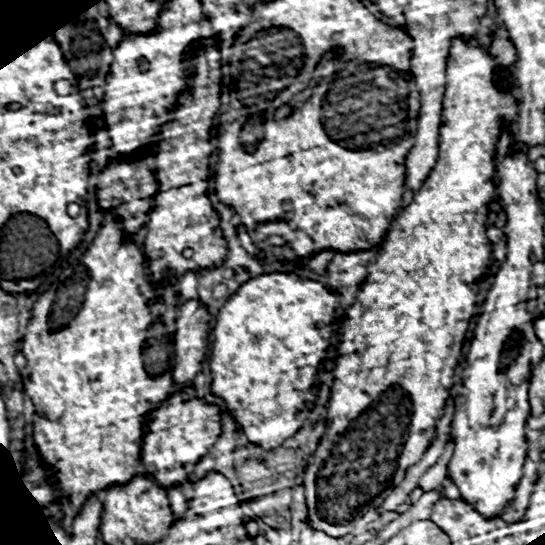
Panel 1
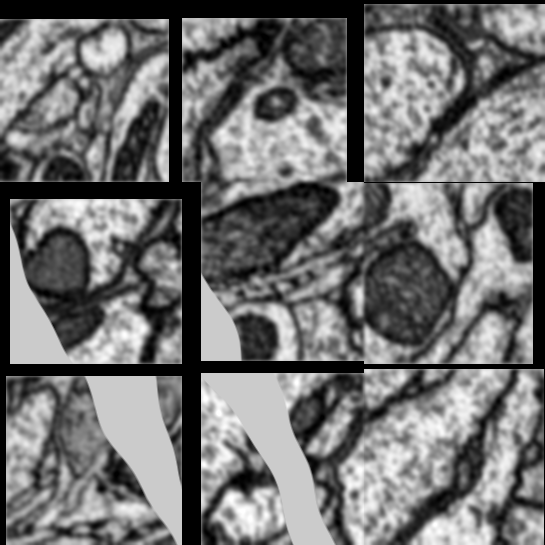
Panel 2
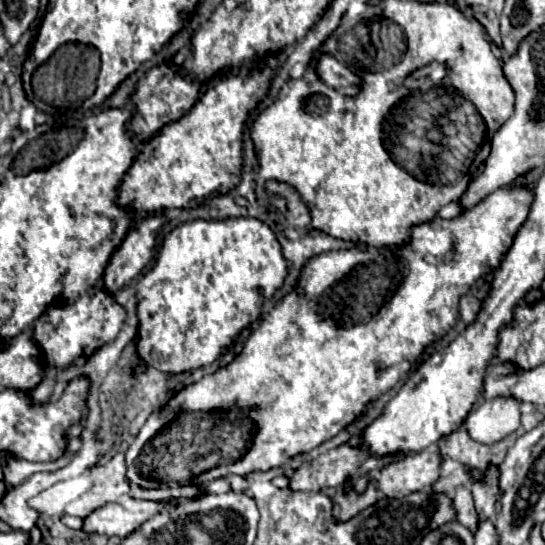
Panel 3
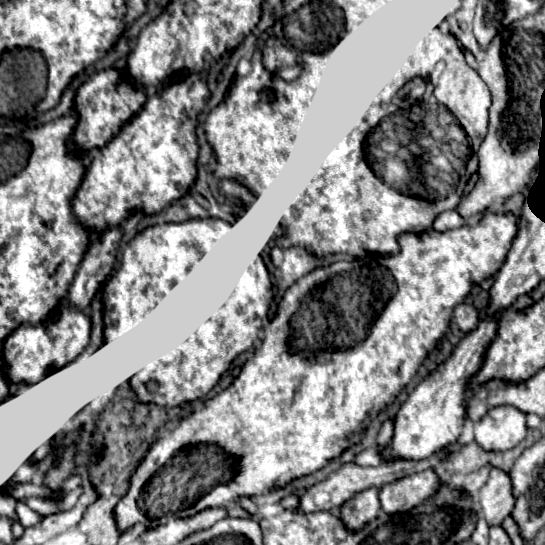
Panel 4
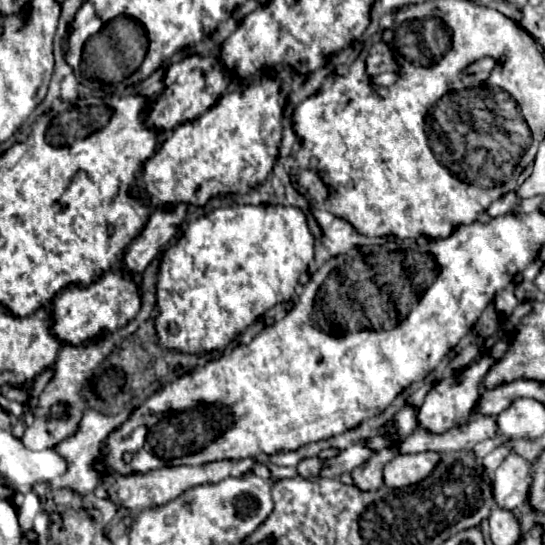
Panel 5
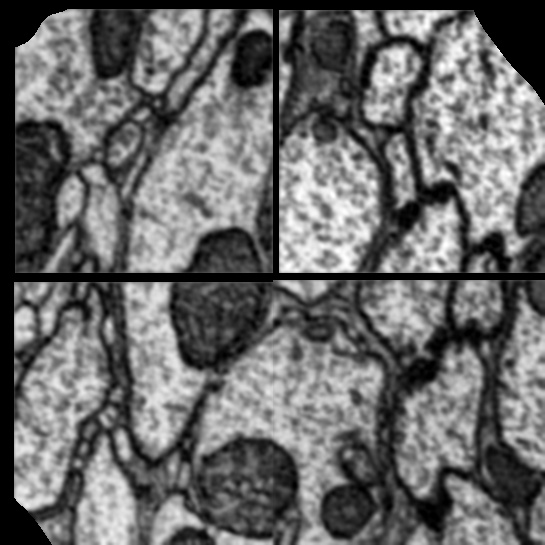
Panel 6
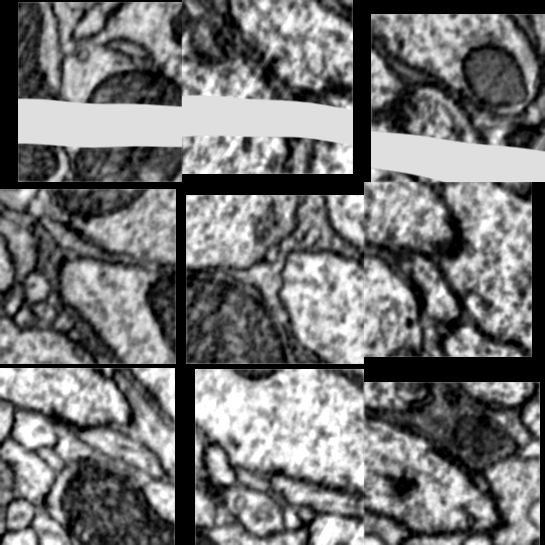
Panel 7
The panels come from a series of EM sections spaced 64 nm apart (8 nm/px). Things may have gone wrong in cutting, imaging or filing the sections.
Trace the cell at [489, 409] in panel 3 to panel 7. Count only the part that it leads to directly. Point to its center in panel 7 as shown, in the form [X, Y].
[31, 430]

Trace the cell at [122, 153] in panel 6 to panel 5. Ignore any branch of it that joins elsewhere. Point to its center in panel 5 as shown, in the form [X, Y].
[310, 468]

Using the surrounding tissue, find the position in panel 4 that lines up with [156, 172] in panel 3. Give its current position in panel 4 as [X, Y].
[116, 174]

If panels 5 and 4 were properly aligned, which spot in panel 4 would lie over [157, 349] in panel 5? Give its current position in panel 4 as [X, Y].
[133, 412]

